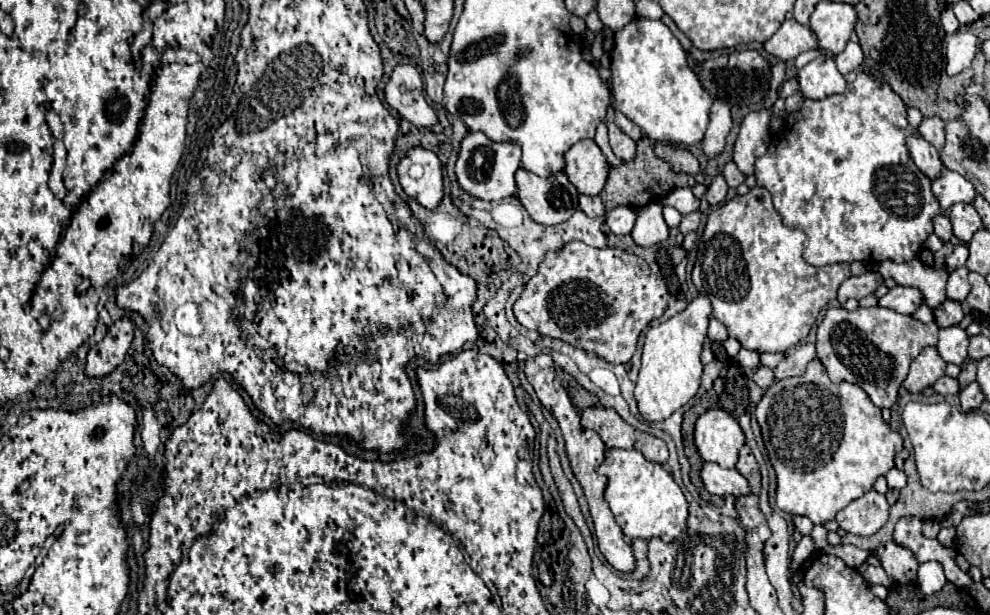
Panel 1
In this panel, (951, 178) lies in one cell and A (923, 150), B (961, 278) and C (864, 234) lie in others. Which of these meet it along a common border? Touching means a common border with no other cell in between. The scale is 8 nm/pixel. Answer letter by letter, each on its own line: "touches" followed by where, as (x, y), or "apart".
A: touches (940, 175)
B: apart
C: touches (935, 196)

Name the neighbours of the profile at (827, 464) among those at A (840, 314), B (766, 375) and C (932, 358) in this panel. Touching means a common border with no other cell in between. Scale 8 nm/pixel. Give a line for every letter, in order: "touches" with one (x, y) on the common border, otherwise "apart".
A: touches (848, 382)
B: touches (771, 385)
C: apart

